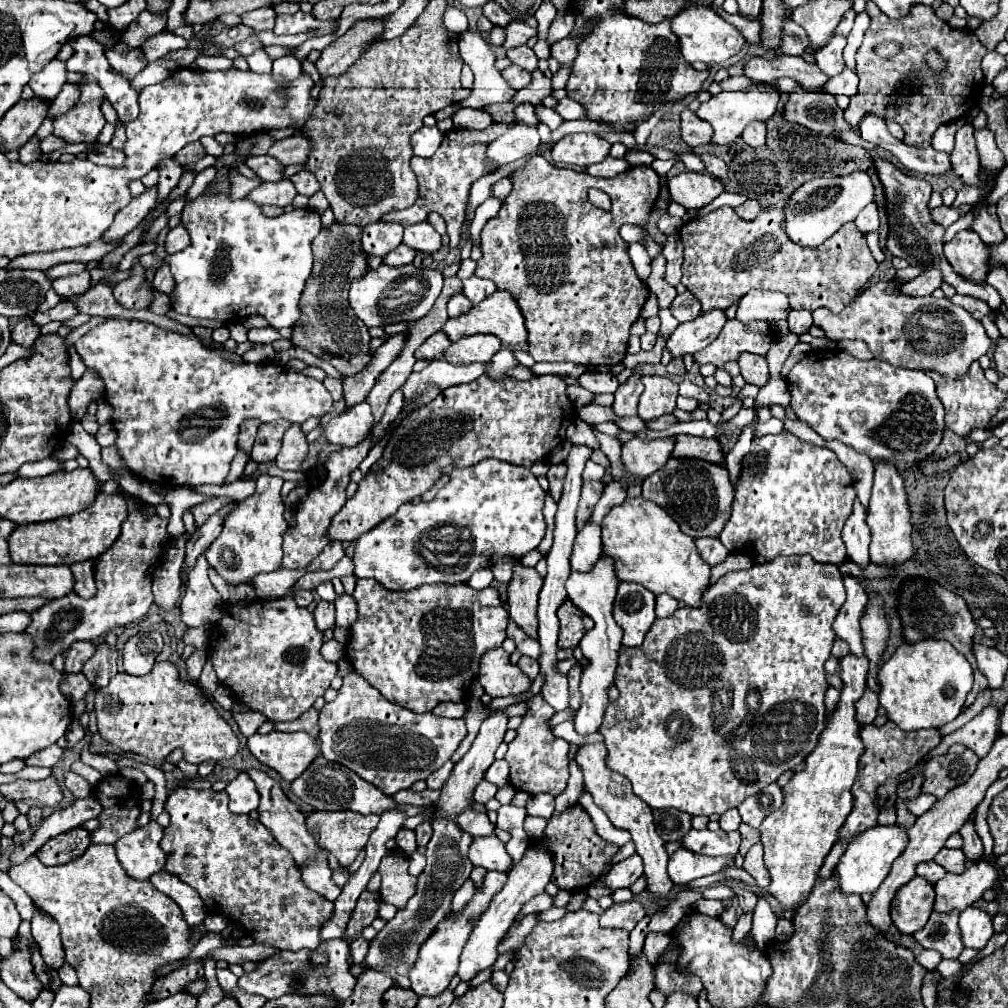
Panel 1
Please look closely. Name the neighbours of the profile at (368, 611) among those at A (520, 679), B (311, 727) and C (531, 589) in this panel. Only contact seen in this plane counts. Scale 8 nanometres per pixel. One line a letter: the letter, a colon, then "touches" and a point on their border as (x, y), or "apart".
A: touches (482, 657)
B: apart
C: touches (507, 611)

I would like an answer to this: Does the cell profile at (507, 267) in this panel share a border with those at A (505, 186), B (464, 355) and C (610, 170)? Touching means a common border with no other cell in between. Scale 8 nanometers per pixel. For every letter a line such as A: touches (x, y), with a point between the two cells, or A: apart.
A: touches (511, 189)
B: apart
C: touches (605, 177)

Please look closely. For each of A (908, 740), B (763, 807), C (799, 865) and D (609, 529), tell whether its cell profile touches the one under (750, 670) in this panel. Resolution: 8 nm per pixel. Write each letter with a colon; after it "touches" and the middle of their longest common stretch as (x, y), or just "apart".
A: apart
B: touches (754, 795)
C: touches (818, 739)
D: touches (702, 599)

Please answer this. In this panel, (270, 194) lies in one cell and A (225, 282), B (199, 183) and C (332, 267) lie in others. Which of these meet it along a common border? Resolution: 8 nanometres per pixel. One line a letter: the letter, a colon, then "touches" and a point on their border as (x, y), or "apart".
A: touches (253, 201)
B: apart
C: apart

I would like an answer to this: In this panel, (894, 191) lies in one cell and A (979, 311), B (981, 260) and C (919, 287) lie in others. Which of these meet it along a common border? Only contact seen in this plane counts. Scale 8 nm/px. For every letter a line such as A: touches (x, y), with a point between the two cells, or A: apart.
A: touches (976, 298)
B: touches (947, 259)
C: touches (936, 268)

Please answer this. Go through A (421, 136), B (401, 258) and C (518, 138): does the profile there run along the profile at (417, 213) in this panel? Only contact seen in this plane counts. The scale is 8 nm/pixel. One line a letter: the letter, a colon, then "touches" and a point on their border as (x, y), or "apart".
A: touches (434, 153)
B: apart
C: touches (487, 146)

